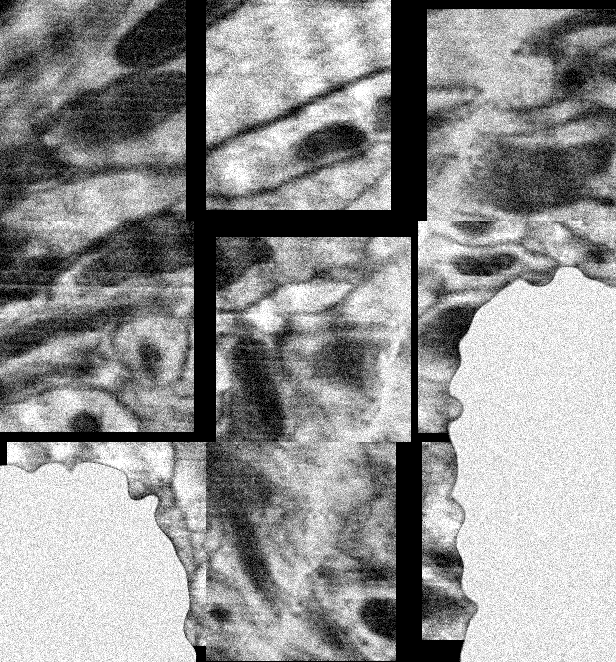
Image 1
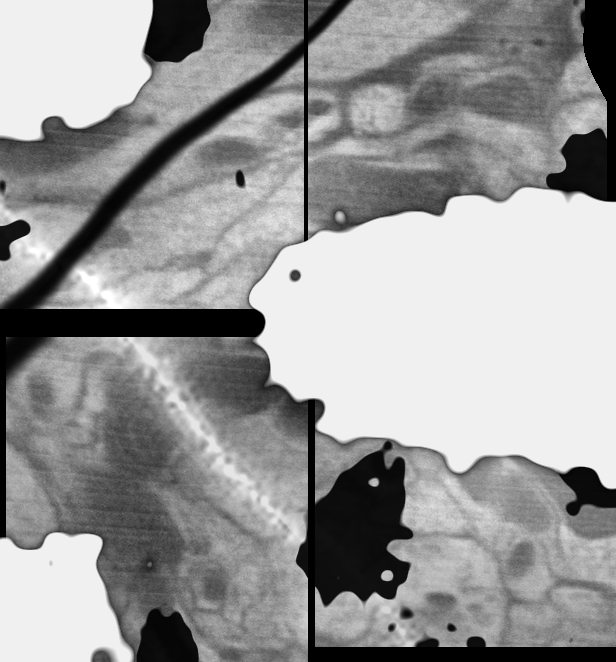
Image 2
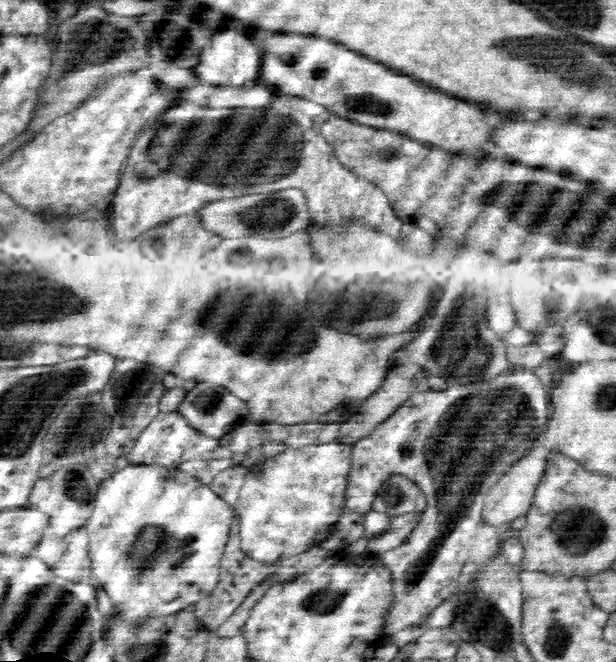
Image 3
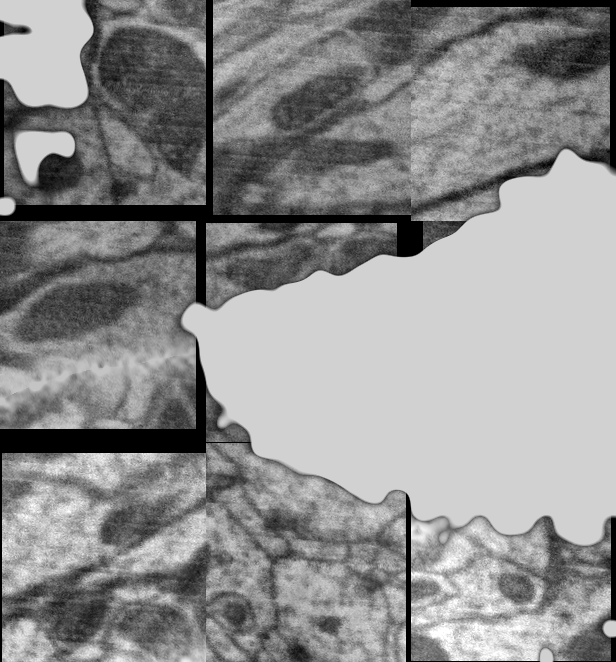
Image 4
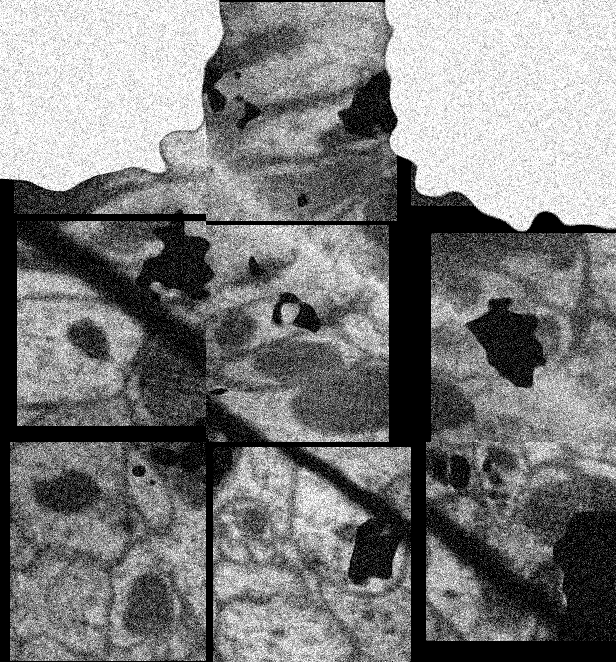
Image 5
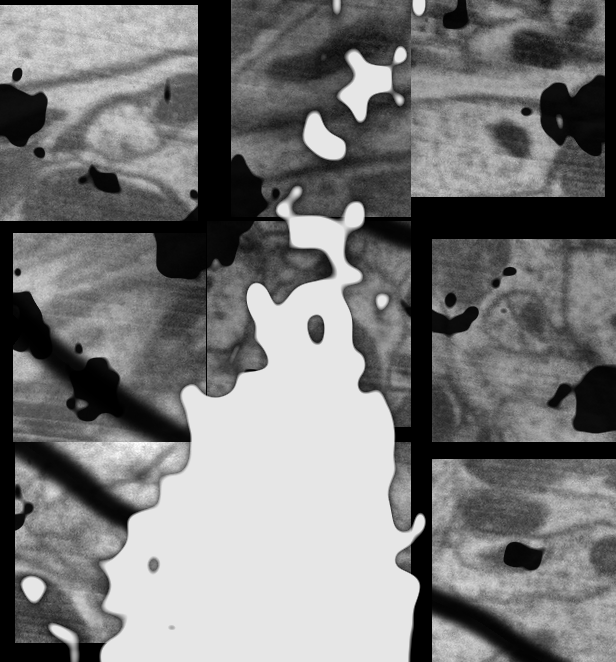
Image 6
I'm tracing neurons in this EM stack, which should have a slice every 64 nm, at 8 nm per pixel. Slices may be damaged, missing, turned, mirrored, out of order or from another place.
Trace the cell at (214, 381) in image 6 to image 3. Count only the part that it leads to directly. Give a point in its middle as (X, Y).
(230, 590)

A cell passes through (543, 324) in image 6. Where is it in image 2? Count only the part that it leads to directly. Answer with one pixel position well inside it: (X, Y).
(213, 588)

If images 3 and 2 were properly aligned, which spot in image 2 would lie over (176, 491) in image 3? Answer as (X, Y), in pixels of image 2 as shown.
(418, 560)

